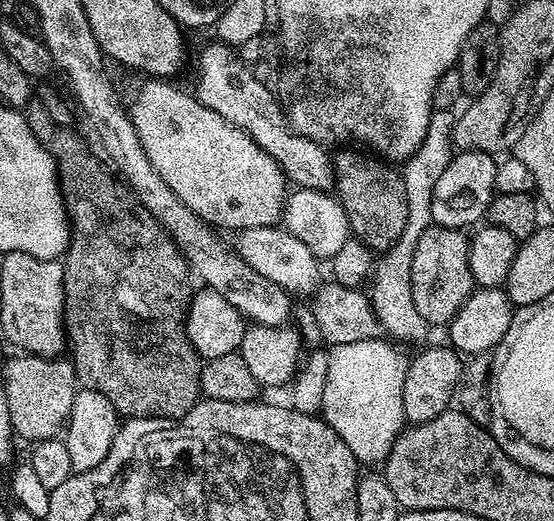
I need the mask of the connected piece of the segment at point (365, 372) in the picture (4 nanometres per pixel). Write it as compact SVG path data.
M372 337L359 343L334 345L328 350L323 419L351 447L351 455L365 467L380 466L389 457L397 437L406 428L403 379L407 368L396 344Z

